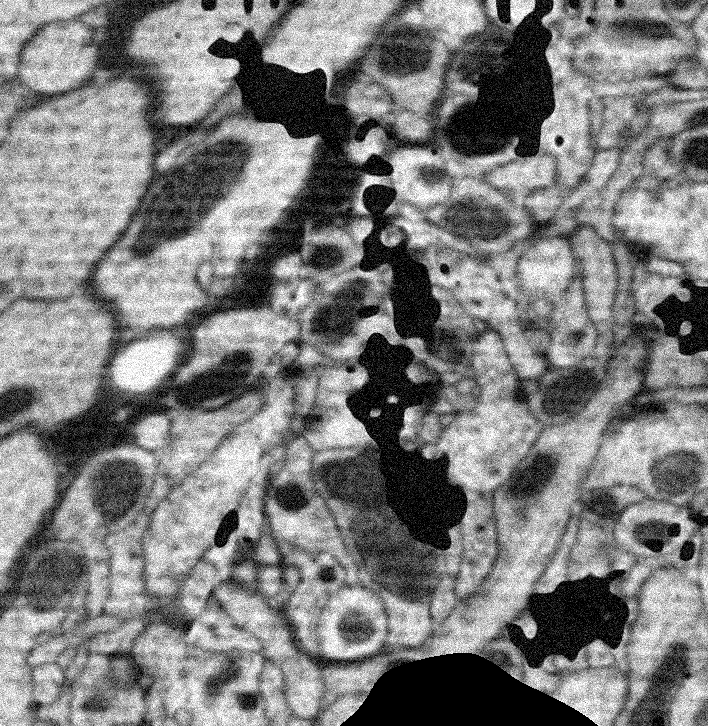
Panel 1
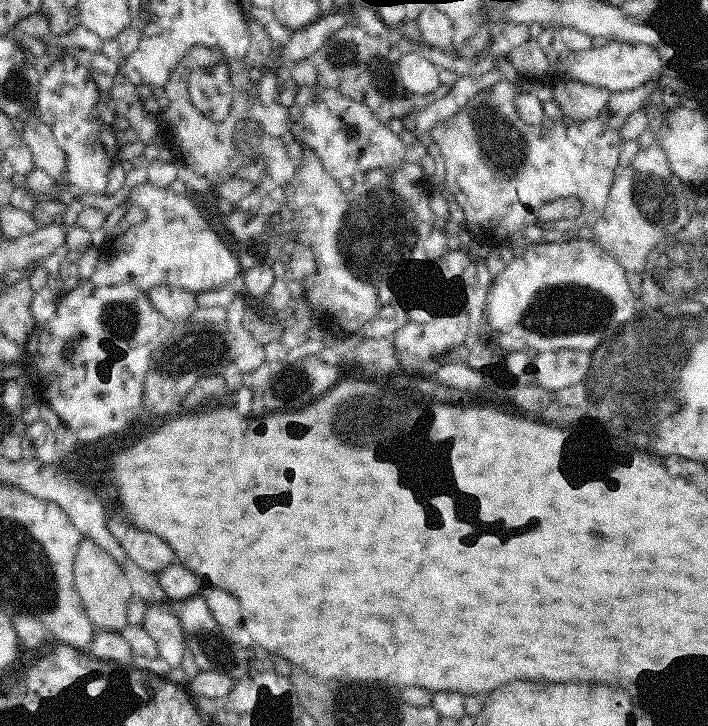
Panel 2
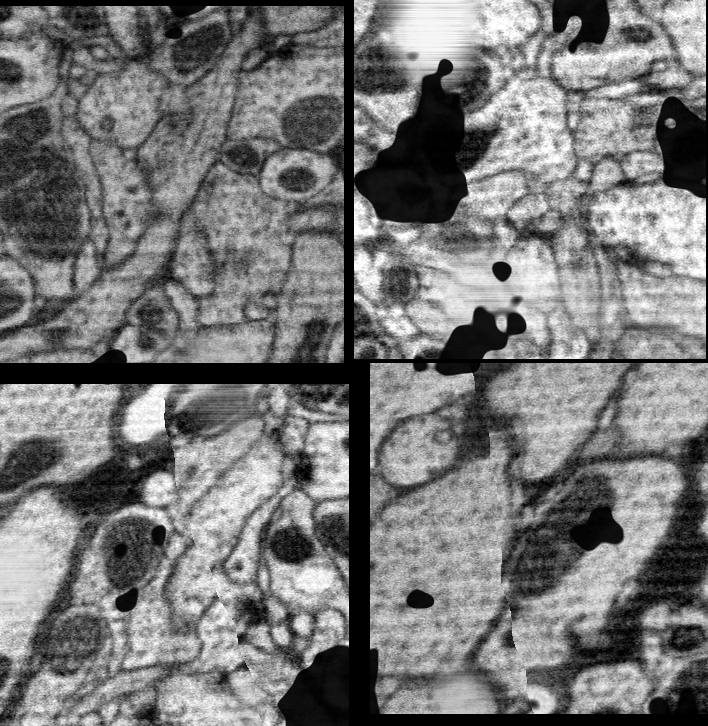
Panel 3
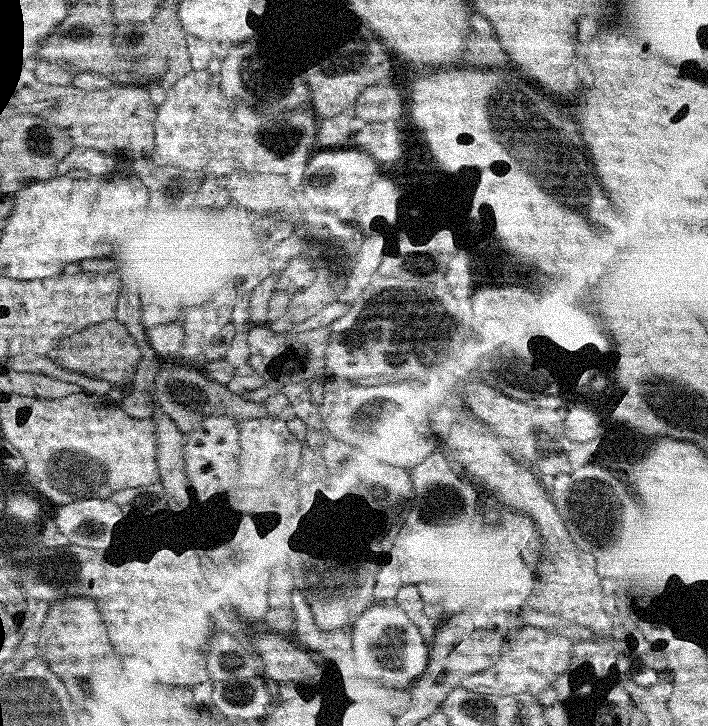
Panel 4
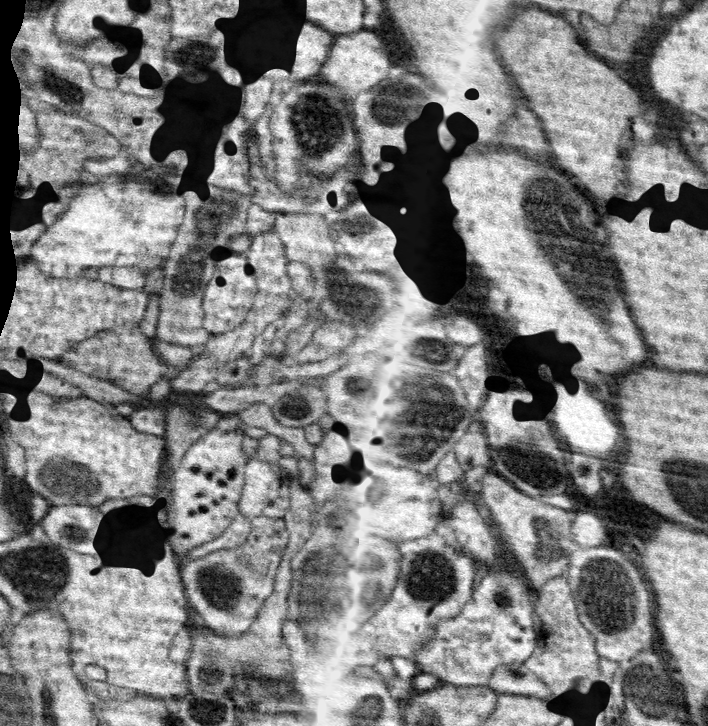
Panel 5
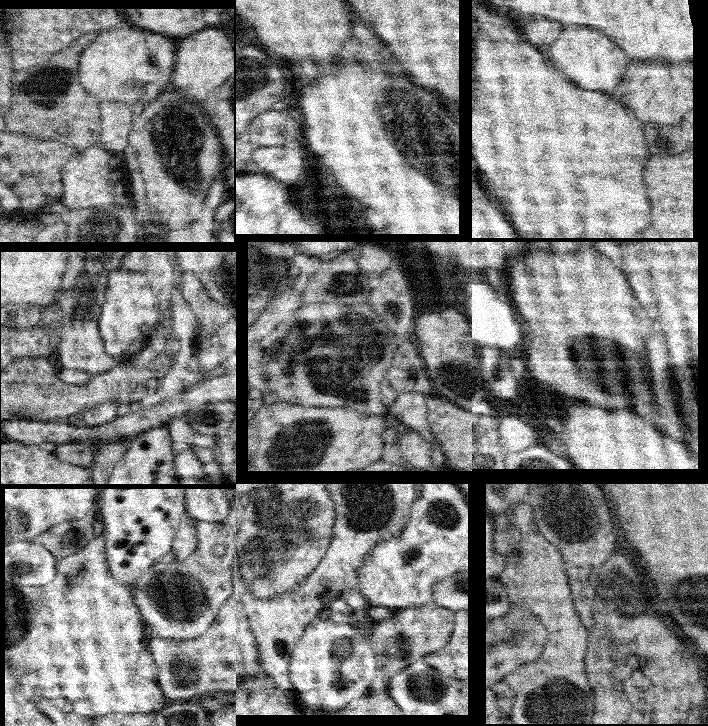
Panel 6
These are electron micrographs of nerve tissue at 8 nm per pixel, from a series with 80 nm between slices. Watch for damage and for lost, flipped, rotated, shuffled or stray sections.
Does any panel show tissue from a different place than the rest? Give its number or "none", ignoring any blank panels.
2

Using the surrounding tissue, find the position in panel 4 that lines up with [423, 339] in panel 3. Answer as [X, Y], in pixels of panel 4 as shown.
[318, 325]

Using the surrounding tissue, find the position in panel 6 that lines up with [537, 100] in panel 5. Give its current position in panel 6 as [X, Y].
[383, 25]

